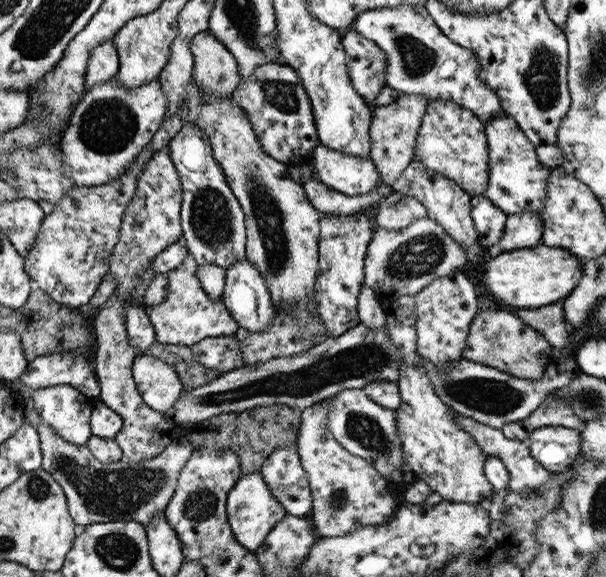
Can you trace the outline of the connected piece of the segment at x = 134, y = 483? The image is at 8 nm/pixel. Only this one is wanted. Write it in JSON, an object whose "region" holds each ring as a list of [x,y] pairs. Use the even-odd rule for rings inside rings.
{"region":[[[23,399],[22,419],[29,422],[40,434],[41,468],[49,471],[64,488],[69,500],[69,513],[80,526],[101,522],[135,520],[147,526],[157,514],[165,511],[177,490],[181,470],[192,456],[192,436],[187,434],[185,442],[169,444],[158,456],[150,460],[130,462],[126,457],[113,463],[100,462],[85,446],[76,446],[63,439],[41,417],[33,399]]]}

